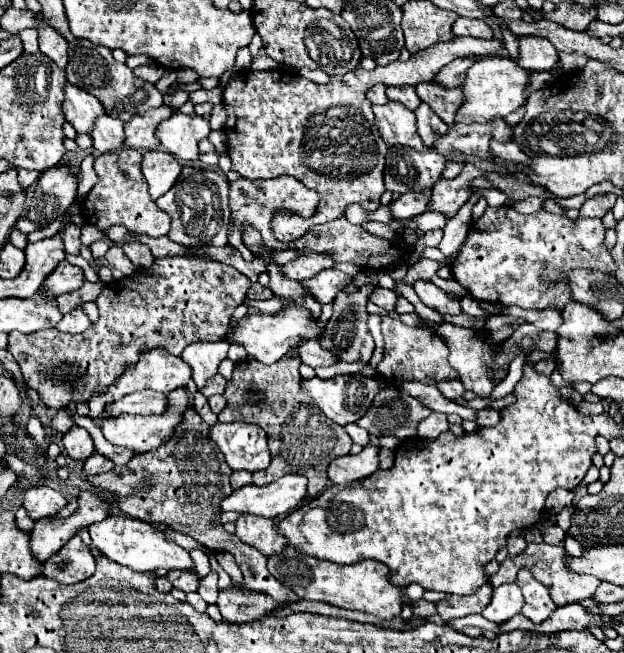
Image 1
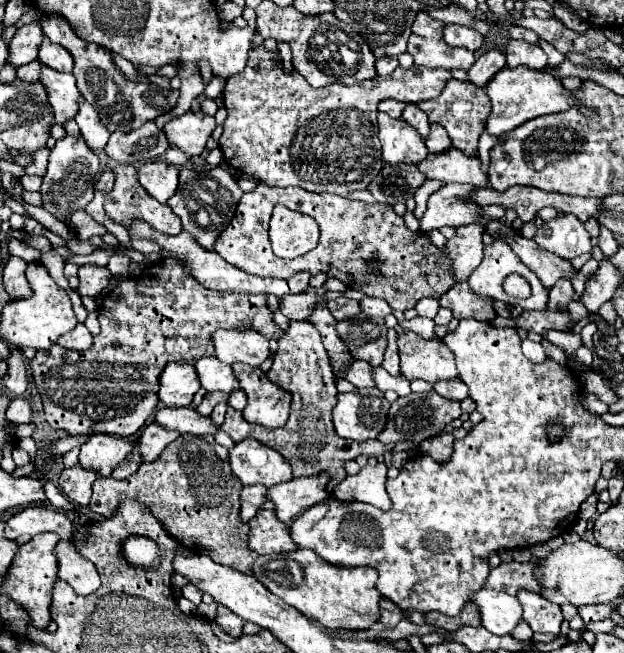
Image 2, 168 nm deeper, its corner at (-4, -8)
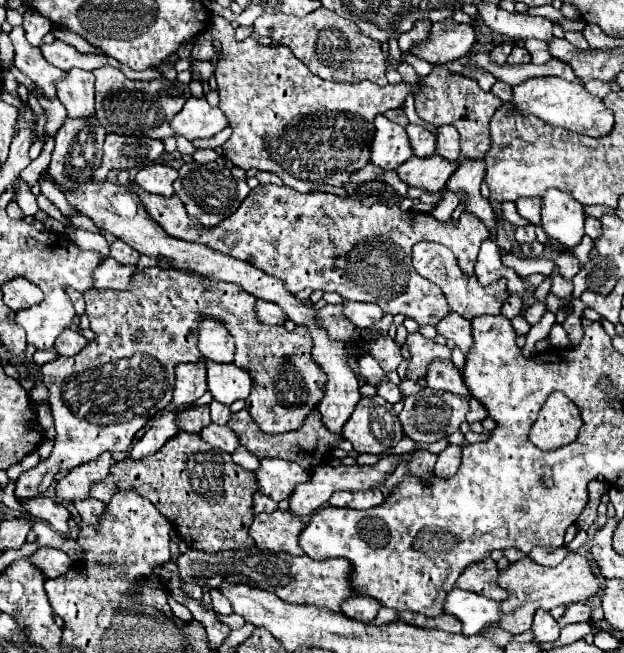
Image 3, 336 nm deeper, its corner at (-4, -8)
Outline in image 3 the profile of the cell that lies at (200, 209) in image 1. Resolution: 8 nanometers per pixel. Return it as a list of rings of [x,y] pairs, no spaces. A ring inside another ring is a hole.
[[[190,162],[180,168],[180,176],[174,182],[174,194],[182,200],[186,212],[190,218],[198,220],[202,226],[212,228],[218,226],[228,214],[234,214],[242,200],[248,196],[250,188],[246,180],[234,178],[226,166],[220,166],[218,162],[208,162],[208,164],[198,164]]]

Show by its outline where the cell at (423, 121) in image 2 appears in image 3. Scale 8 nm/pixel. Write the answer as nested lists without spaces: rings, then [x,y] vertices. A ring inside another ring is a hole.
[[[408,124],[406,126],[406,132],[412,140],[412,148],[414,148],[414,154],[416,156],[430,156],[434,154],[434,134],[430,130],[426,130],[424,126],[418,126],[418,124]]]

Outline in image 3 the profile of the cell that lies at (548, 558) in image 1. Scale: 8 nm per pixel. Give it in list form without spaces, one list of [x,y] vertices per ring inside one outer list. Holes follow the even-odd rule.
[[[484,558],[478,564],[468,566],[464,570],[464,574],[458,578],[456,586],[464,588],[464,590],[488,594],[490,598],[496,598],[496,600],[504,600],[504,598],[508,598],[508,590],[498,586],[498,582],[496,582],[498,576],[500,576],[500,570],[498,570],[496,562],[492,558]]]

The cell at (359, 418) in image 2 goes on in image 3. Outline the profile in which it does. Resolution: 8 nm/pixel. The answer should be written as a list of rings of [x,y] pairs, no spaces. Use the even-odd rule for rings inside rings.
[[[380,396],[362,398],[348,422],[342,428],[342,436],[352,442],[354,450],[360,454],[380,454],[402,440],[400,420],[390,402]],[[376,420],[376,436],[374,436]]]

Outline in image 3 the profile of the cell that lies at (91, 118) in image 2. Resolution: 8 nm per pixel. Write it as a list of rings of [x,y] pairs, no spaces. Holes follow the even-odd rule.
[[[70,70],[58,82],[58,100],[66,106],[68,118],[92,118],[94,114],[94,74]]]

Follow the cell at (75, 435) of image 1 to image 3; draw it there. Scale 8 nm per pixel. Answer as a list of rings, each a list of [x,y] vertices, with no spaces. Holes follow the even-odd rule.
[[[96,498],[76,500],[76,502],[72,502],[72,504],[74,504],[74,508],[78,510],[78,514],[80,514],[80,518],[82,518],[82,524],[90,524],[90,526],[92,526],[92,522],[96,522],[96,518],[106,510],[106,506],[104,506],[100,500],[96,500]]]

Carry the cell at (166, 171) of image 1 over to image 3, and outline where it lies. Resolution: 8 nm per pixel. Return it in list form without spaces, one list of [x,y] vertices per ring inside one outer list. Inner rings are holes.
[[[152,164],[142,168],[136,174],[136,182],[150,194],[158,194],[158,196],[172,196],[174,194],[174,180],[178,178],[178,170],[166,164]]]

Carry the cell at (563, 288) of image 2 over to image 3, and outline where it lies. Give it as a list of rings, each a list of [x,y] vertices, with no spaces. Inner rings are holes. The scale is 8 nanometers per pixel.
[[[560,254],[560,256],[556,258],[556,266],[560,268],[558,272],[560,272],[560,276],[562,276],[564,280],[572,280],[572,278],[578,274],[578,270],[580,270],[578,260],[576,260],[572,254]]]

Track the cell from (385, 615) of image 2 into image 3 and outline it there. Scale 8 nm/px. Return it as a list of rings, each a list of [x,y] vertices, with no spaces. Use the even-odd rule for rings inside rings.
[[[354,596],[354,598],[348,598],[348,602],[344,602],[342,612],[348,614],[350,618],[360,618],[360,620],[370,622],[374,620],[380,608],[382,604],[370,596]]]

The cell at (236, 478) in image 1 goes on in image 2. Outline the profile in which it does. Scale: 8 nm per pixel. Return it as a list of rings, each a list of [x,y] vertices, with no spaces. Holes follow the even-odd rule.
[[[244,486],[240,500],[242,500],[240,516],[242,516],[244,522],[248,522],[250,518],[256,516],[258,508],[268,500],[268,488],[264,488],[264,486]]]

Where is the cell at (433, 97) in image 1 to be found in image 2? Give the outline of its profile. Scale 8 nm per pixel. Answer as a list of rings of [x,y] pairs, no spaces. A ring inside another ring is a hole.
[[[450,80],[438,98],[418,102],[416,106],[422,112],[426,112],[430,122],[436,122],[436,124],[446,128],[454,148],[462,150],[468,156],[478,154],[478,138],[484,132],[484,122],[488,120],[488,110],[492,110],[484,88],[480,88],[476,84],[466,84],[460,80]]]

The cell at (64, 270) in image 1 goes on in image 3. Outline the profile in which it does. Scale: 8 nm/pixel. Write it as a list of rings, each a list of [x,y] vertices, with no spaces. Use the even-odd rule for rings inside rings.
[[[104,258],[98,268],[92,272],[94,288],[98,290],[126,290],[136,266],[120,266],[118,262],[112,262],[112,258]]]

